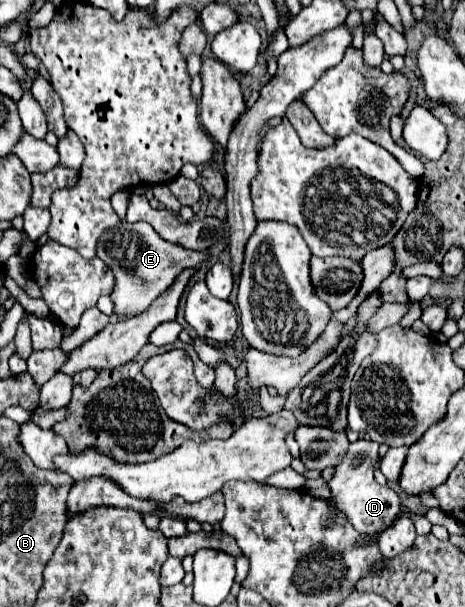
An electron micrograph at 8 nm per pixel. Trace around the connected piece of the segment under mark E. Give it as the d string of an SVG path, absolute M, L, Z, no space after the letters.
M135 222L135 224L119 224L111 230L107 230L99 244L97 244L97 256L105 260L105 264L115 274L115 294L111 294L115 316L129 318L143 314L153 300L157 300L167 288L173 286L175 278L185 270L193 268L199 262L203 262L209 252L193 252L179 244L171 244L163 240L147 222Z

